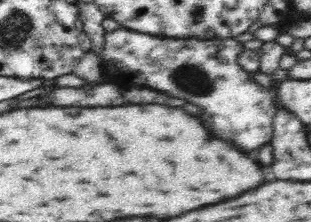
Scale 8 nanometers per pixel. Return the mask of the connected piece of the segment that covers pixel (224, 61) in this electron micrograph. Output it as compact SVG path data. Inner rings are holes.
M119 28L114 32L105 34L105 45L103 45L103 67L107 69L107 75L111 69L125 67L125 75L129 75L129 83L141 83L141 87L151 87L153 91L167 93L175 99L183 99L191 105L197 105L199 119L205 123L205 129L215 137L231 147L235 147L241 153L251 153L261 149L263 145L271 143L273 135L273 121L276 114L276 105L273 90L263 87L252 80L252 74L241 69L237 65L238 55L244 50L243 43L233 38L215 38L212 40L189 39L159 39L160 36L147 35L141 32L133 32Z

